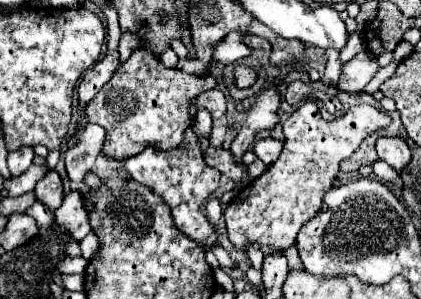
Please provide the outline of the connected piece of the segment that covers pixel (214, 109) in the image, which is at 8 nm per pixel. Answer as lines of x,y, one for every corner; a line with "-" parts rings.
213,89
213,91
201,93
201,95
197,97
197,105
199,105
199,109
201,109
201,107
209,109
209,113
211,113
213,119
219,119
219,117
225,115
225,95
223,95
221,91
215,91
215,89

